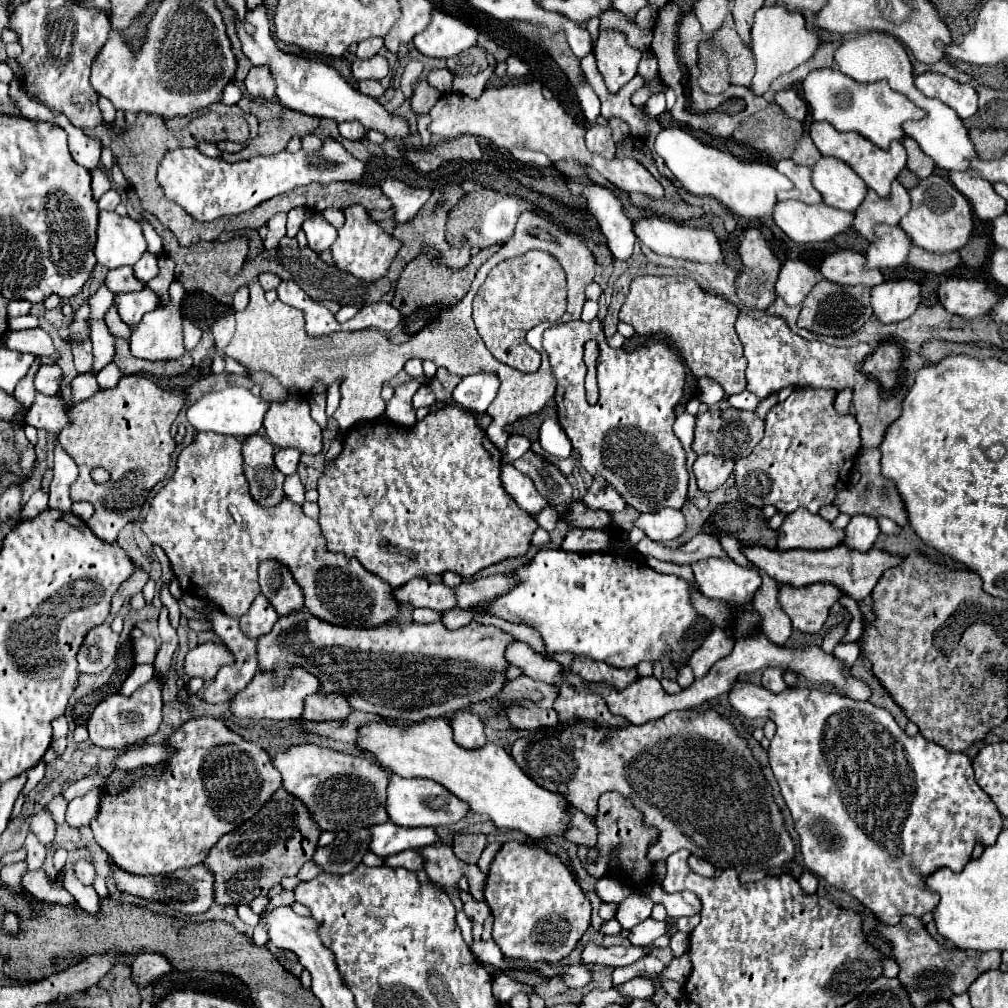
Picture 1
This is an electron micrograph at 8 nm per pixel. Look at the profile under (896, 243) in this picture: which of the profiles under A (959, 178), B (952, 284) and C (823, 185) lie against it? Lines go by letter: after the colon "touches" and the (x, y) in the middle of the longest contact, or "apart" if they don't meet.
A: apart
B: apart
C: apart

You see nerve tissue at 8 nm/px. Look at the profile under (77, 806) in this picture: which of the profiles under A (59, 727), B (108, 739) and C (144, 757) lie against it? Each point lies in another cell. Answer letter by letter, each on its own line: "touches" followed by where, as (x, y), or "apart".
A: apart
B: apart
C: apart

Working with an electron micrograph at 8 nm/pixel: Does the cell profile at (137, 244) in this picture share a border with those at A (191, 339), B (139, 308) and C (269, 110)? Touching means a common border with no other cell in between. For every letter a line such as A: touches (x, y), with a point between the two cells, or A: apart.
A: apart
B: apart
C: apart

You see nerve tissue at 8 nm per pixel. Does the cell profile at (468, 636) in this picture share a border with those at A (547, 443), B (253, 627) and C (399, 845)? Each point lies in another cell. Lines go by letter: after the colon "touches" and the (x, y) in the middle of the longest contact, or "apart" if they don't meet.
A: apart
B: touches (271, 629)
C: apart

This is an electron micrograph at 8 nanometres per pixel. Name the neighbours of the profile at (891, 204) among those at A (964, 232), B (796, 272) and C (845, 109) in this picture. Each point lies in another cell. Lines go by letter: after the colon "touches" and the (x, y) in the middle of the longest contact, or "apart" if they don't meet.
A: touches (909, 207)
B: apart
C: apart

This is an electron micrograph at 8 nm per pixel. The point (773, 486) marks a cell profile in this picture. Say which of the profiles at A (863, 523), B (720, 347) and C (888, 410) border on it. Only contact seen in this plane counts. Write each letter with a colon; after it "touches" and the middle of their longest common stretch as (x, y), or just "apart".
A: apart
B: apart
C: touches (817, 388)

